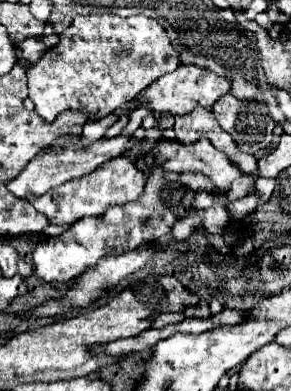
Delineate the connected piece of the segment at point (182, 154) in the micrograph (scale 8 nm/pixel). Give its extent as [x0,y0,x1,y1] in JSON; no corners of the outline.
[156,138,242,192]

